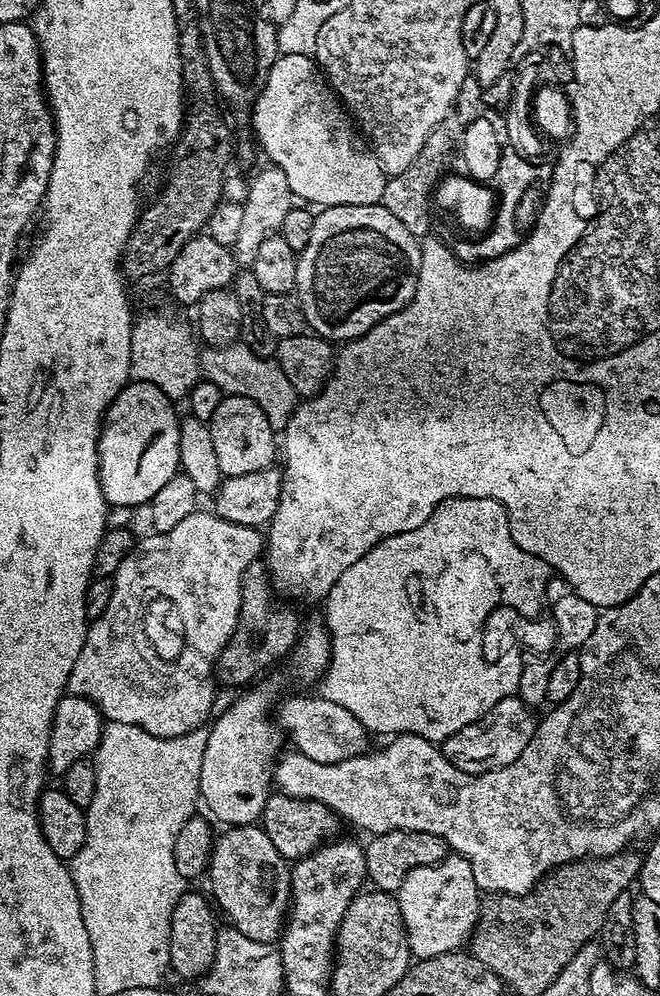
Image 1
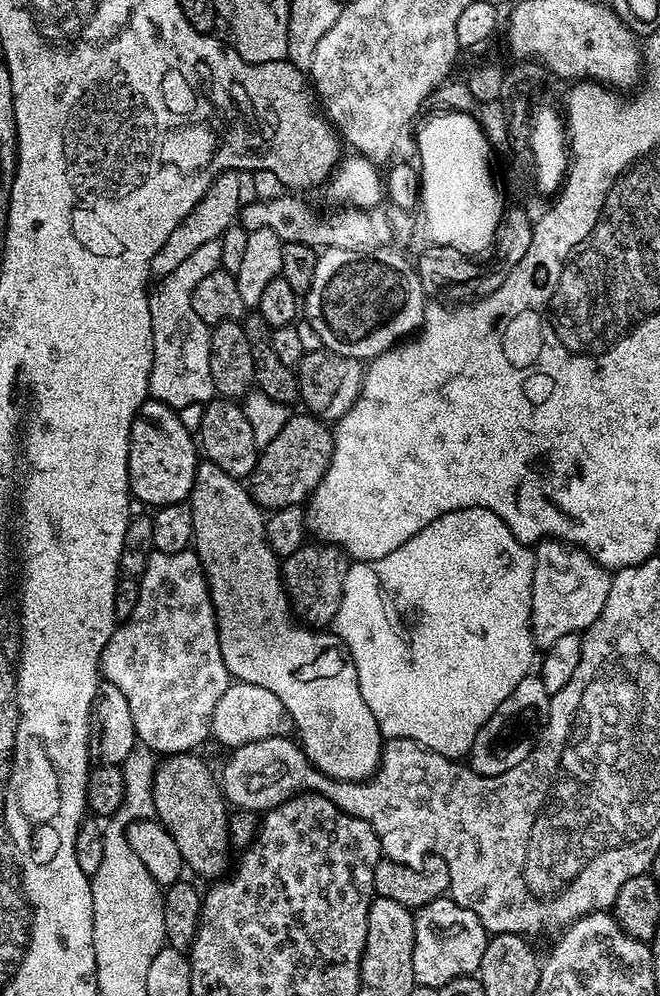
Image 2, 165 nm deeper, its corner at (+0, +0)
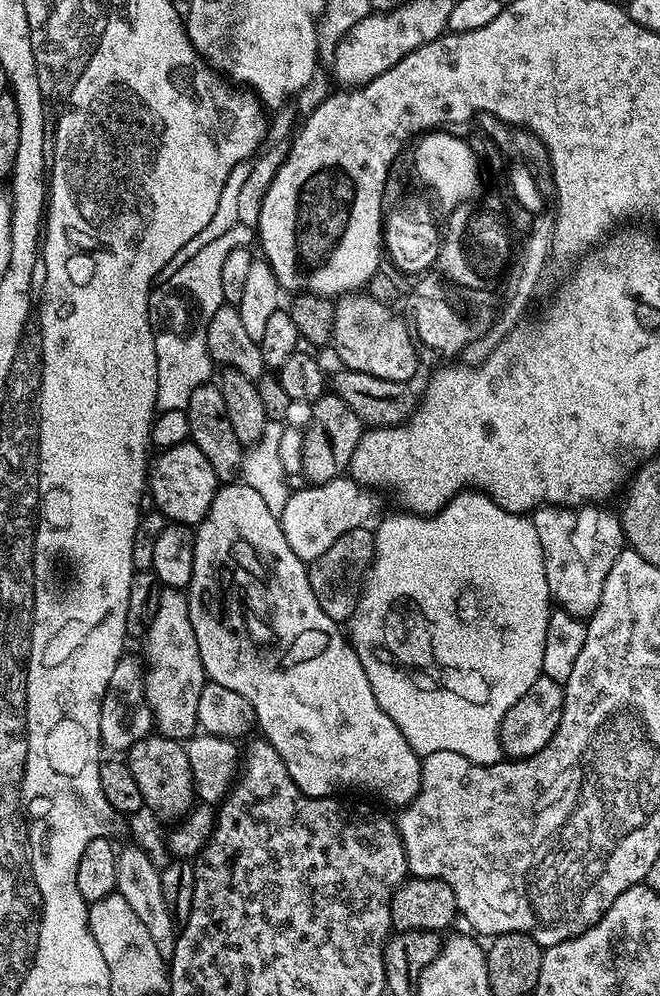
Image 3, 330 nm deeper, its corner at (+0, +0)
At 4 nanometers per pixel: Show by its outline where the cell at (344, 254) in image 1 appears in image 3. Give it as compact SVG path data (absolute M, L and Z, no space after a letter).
M349 294L335 301L333 314L333 330L331 343L340 351L341 365L350 370L358 370L366 374L374 374L374 378L386 378L390 382L408 382L416 372L416 352L418 344L414 333L400 316L395 316L388 309L389 305L369 294Z

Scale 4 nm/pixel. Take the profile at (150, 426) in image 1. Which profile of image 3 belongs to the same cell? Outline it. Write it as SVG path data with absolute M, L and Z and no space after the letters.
M191 442L163 449L157 456L160 457L151 461L150 475L146 481L150 489L150 500L156 503L153 505L163 512L169 521L199 526L216 497L218 481L214 466L206 462L206 454L202 454L202 450L198 450L198 446Z

